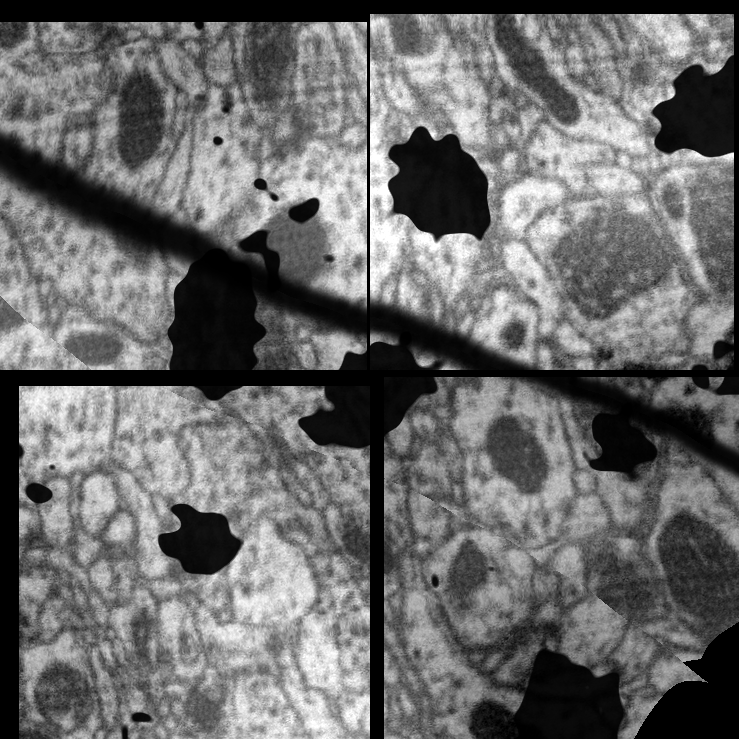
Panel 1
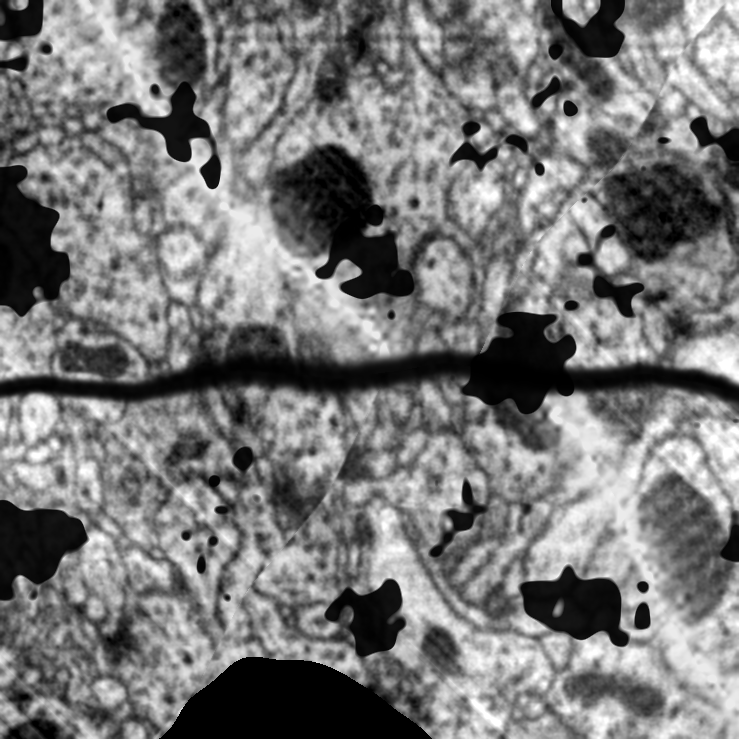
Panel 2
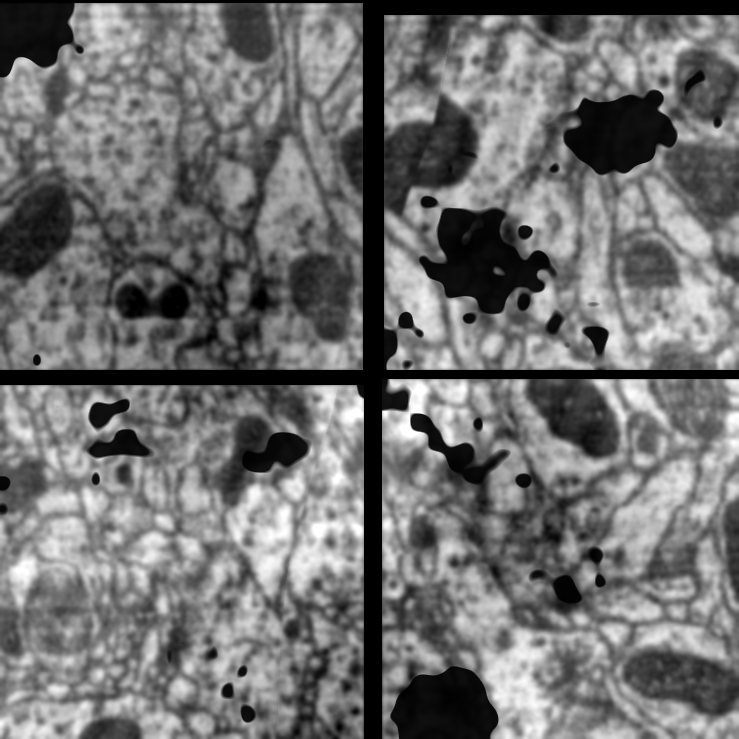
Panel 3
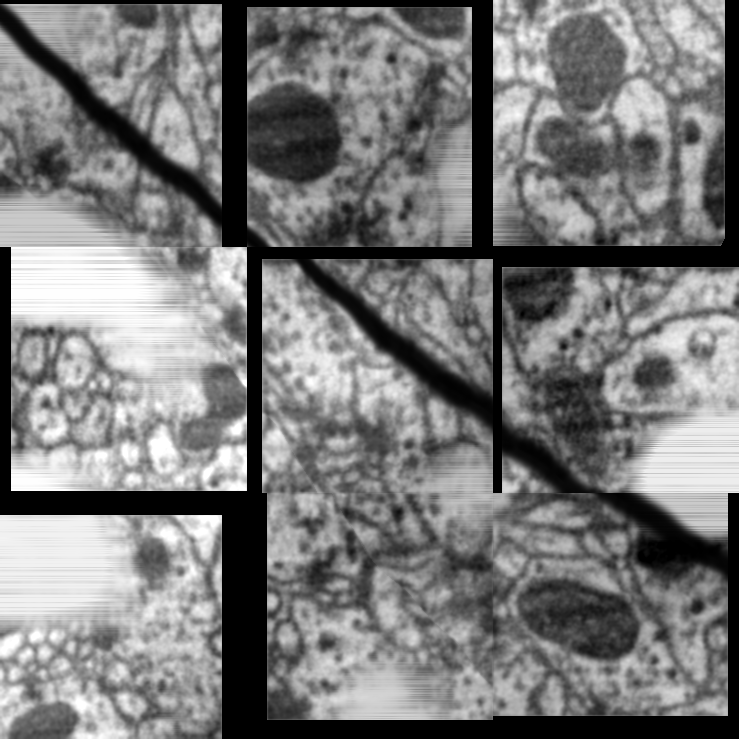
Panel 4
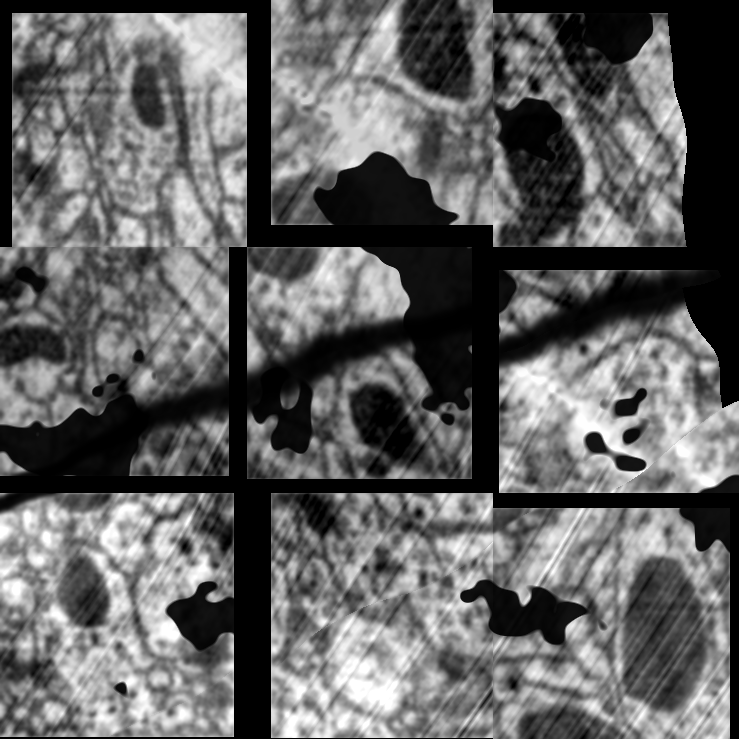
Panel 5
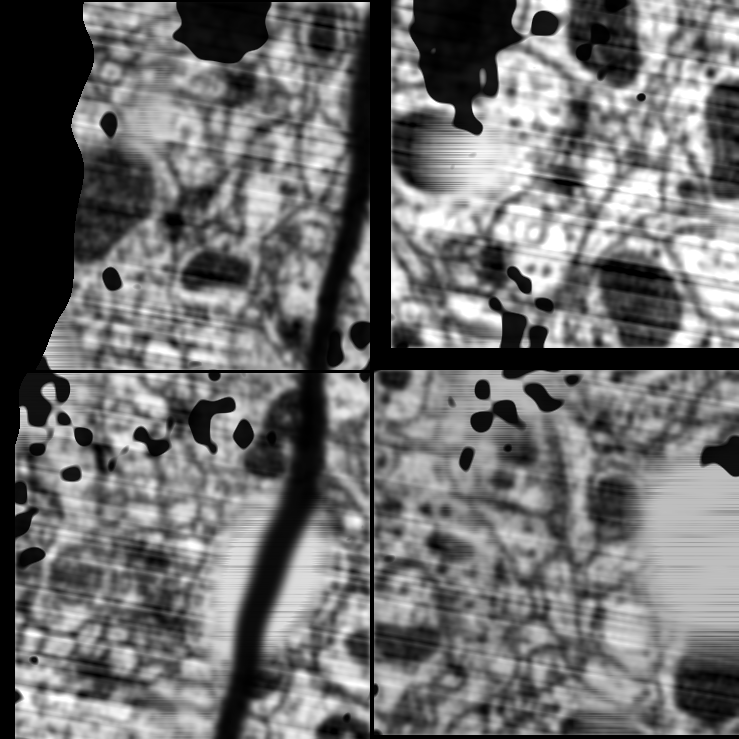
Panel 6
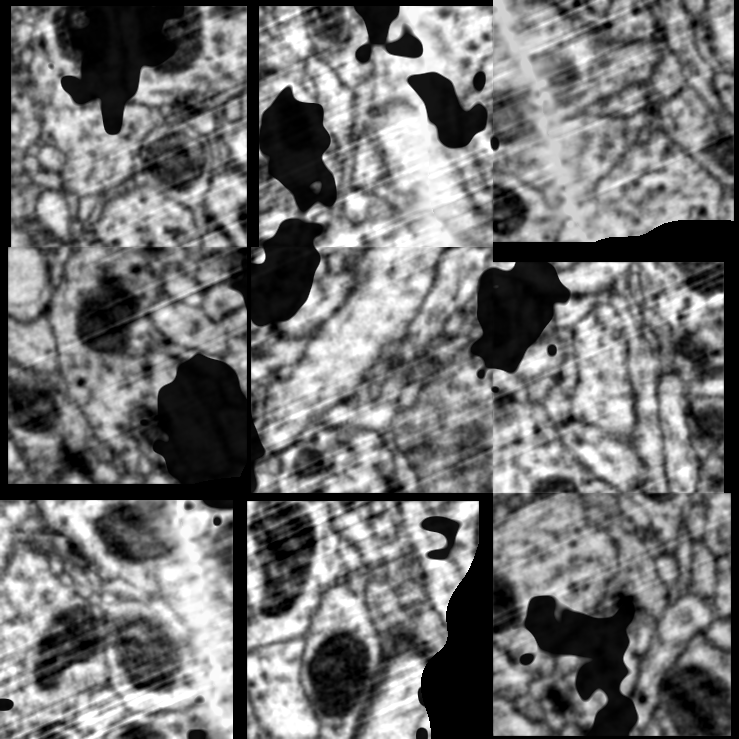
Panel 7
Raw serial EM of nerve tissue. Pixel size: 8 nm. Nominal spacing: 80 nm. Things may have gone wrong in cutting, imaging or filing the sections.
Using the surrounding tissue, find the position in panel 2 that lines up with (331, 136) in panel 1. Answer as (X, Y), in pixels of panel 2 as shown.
(368, 83)

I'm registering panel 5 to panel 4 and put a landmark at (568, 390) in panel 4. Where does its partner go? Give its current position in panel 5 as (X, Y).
(542, 436)

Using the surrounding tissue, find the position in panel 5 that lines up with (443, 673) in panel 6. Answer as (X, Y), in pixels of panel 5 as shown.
(442, 681)

